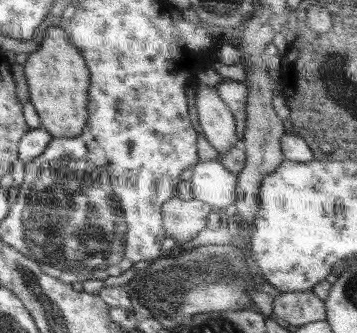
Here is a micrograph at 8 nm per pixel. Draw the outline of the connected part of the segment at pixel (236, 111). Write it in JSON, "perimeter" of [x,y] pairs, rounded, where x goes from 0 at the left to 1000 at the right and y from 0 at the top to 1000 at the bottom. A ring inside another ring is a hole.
{"perimeter":[[[627,240],[605,264],[622,303],[653,339],[664,411],[675,414],[689,381],[692,252],[661,240]]]}

